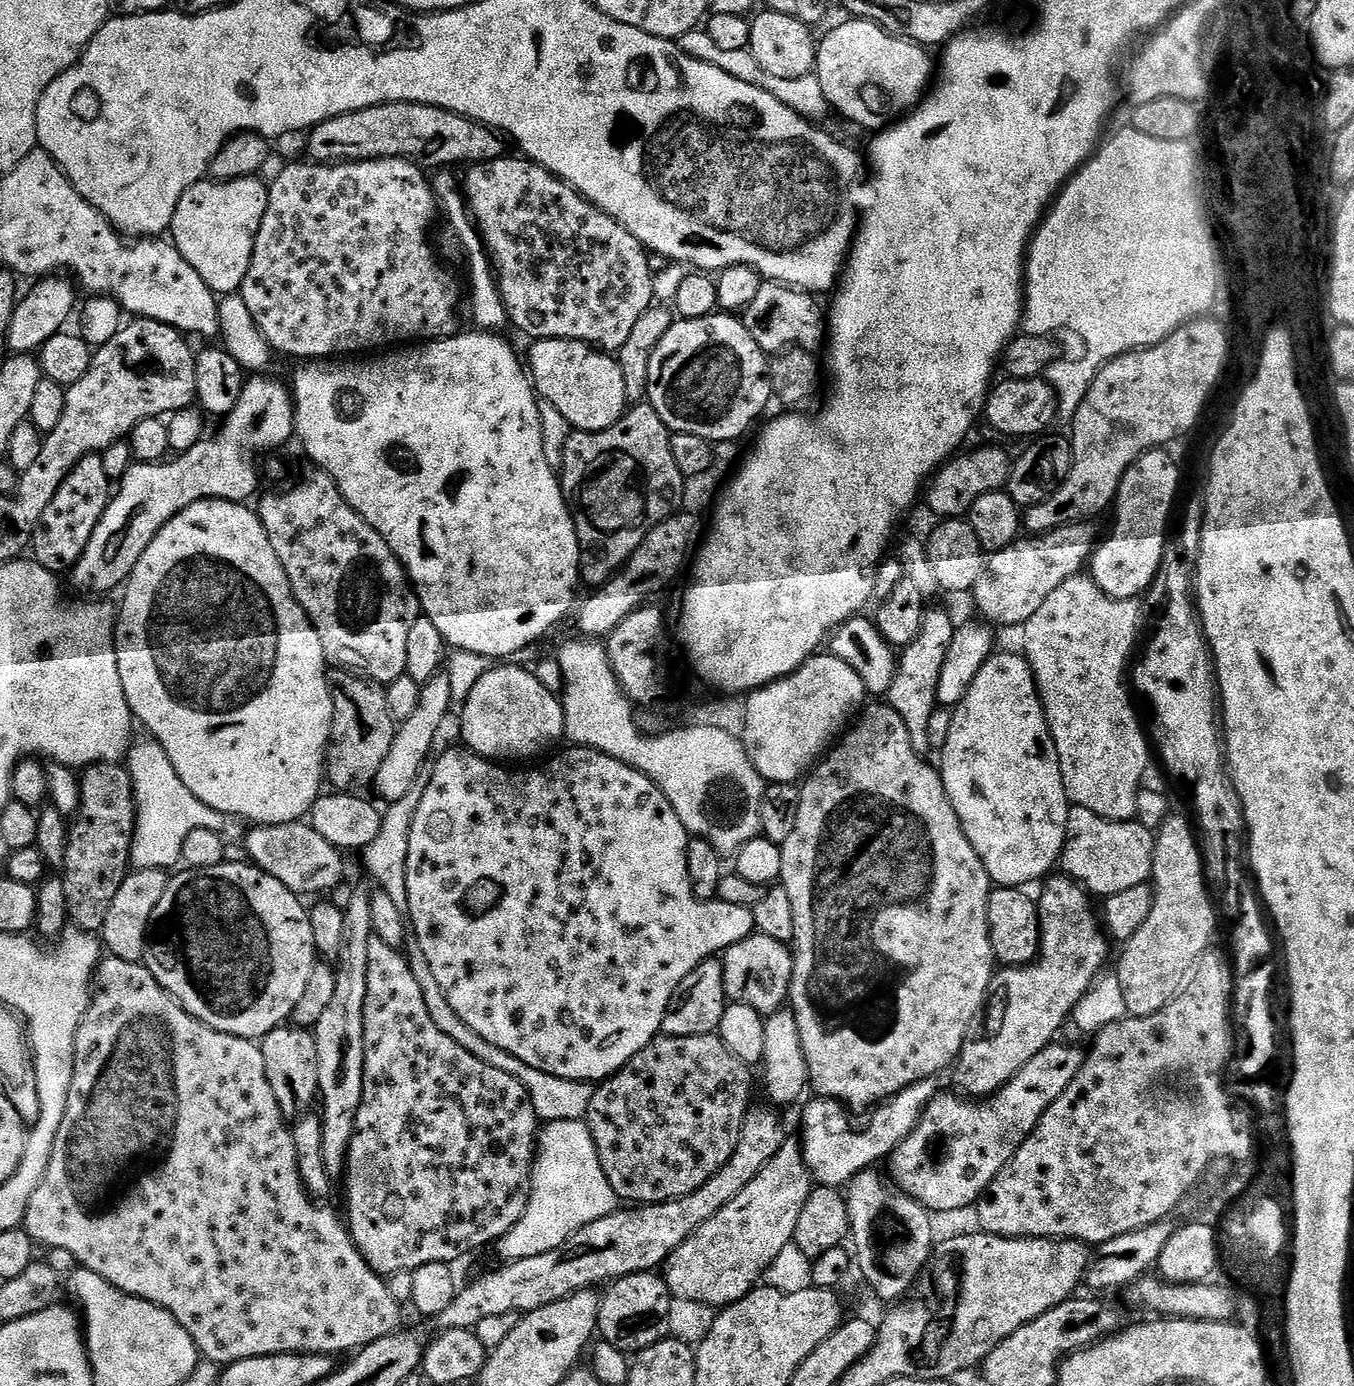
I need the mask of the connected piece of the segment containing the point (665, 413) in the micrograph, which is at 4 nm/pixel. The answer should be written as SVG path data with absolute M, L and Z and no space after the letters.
M713 314L693 320L677 319L666 330L654 358L650 358L650 382L647 403L662 418L669 432L698 434L713 442L736 440L764 412L768 400L773 399L772 384L768 380L769 357L760 349L758 342L750 338L743 319L732 314Z

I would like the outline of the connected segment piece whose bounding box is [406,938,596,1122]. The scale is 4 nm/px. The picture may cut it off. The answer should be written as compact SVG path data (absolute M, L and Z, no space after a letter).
M415 938L407 941L406 955L410 970L414 970L414 979L417 980L418 987L422 990L426 1010L430 1013L434 1026L438 1026L438 1030L442 1030L442 1034L446 1034L453 1042L458 1042L458 1046L462 1046L462 1050L470 1050L470 1054L474 1054L474 1058L482 1058L482 1062L486 1062L486 1066L506 1070L506 1074L518 1078L518 1082L522 1082L522 1086L526 1086L526 1090L532 1096L534 1110L541 1121L584 1120L587 1117L590 1110L590 1098L594 1098L596 1093L596 1088L589 1081L554 1078L554 1074L546 1074L546 1070L534 1070L534 1066L526 1066L526 1062L514 1058L514 1054L510 1054L506 1050L498 1050L498 1046L494 1046L494 1042L483 1040L474 1030L470 1030L470 1026L466 1026L466 1022L462 1022L462 1018L458 1018L454 1006L450 1006L450 998L446 998L446 990L442 990L438 978L434 978L434 970L430 970L430 962L426 962L426 954L422 954Z

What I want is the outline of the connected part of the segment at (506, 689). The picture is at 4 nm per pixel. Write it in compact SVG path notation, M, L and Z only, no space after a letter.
M504 662L501 668L496 668L496 666L489 667L486 674L482 674L482 678L478 678L477 684L474 686L474 690L470 690L470 694L464 701L462 701L462 708L464 708L464 725L461 726L460 732L464 735L463 743L466 745L468 751L476 752L479 756L483 756L485 760L491 760L493 762L512 762L508 760L528 760L524 762L532 762L535 756L540 756L543 754L547 748L552 748L555 746L559 740L563 741L565 739L564 734L564 705L562 703L561 697L550 691L546 686L542 686L542 682L538 682L535 671L529 670L528 672L524 668L519 668L518 665L512 664L516 662Z

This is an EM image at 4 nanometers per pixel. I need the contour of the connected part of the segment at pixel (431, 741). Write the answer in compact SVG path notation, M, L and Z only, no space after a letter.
M448 675L435 676L430 683L421 687L418 706L415 708L414 714L410 714L410 718L406 722L398 725L396 737L390 746L390 754L386 754L386 762L382 762L382 770L378 770L376 775L374 792L377 792L384 802L406 798L406 793L416 787L418 774L425 771L426 765L433 755L432 747L436 744L436 735L439 734L440 727L443 726L452 704L454 705L454 697L450 690Z

